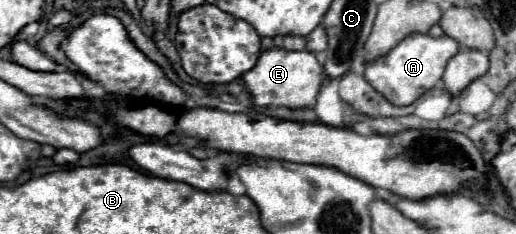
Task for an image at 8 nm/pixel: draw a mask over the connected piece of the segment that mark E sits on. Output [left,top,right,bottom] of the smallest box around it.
[242,50,322,108]

